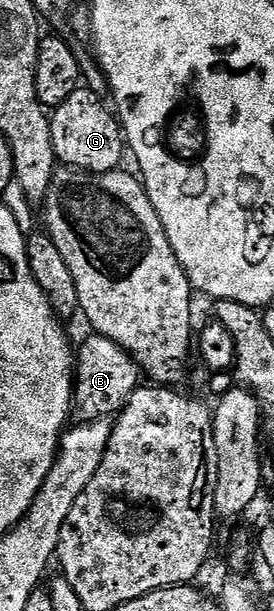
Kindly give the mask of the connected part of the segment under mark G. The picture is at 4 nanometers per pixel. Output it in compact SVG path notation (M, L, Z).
M81 86L51 113L54 154L61 165L94 174L115 172L121 167L124 152L126 156L124 134L113 109L100 100L97 93Z

